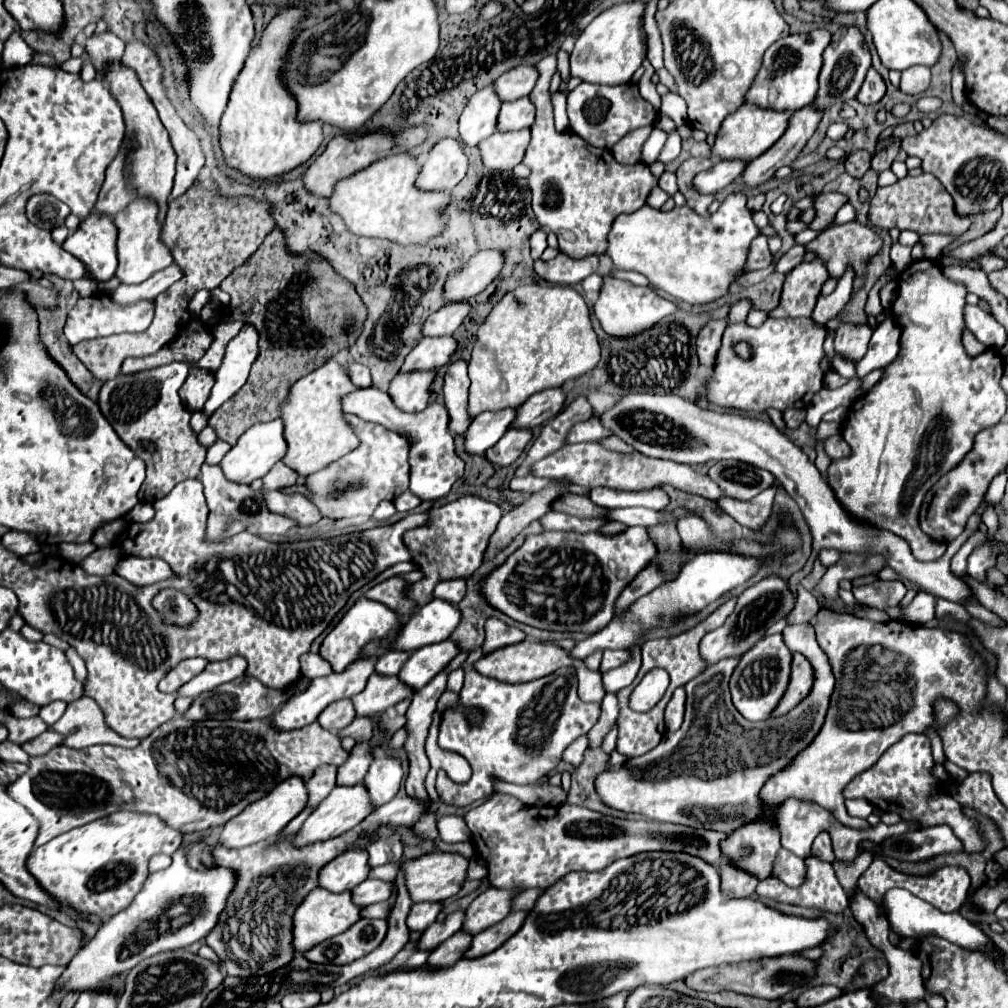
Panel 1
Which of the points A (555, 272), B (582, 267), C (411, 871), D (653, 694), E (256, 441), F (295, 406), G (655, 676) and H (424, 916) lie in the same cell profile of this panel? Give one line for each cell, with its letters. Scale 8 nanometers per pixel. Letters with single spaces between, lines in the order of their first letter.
A B
C
D G
E
F
H

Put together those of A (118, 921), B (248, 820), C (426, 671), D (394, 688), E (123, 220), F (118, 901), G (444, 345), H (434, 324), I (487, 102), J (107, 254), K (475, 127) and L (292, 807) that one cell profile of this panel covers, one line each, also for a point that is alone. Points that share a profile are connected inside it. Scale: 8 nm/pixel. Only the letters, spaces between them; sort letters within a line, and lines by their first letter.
A
B L
C
D
E
F
G
H
I K
J

